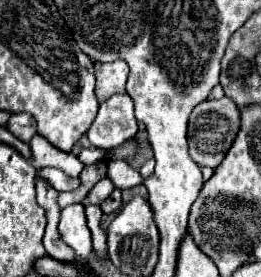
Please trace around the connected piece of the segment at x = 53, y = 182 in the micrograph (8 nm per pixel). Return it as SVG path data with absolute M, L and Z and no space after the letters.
M40 168L38 170L38 178L44 178L56 192L66 192L66 190L74 190L80 186L78 178L70 178L66 176L62 170L58 168Z

